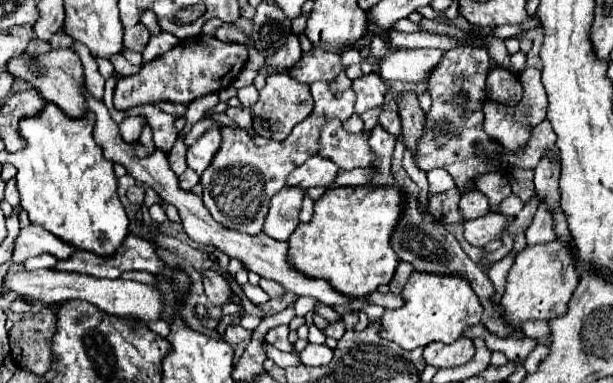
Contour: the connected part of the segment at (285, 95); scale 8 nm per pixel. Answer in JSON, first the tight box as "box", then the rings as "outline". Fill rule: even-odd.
{"box":[250,72,314,140],"outline":[[[286,72],[268,76],[266,86],[260,90],[258,102],[250,106],[252,118],[258,118],[258,120],[270,124],[270,130],[272,130],[270,138],[272,140],[284,140],[292,132],[292,128],[312,112],[312,108],[314,108],[314,100],[310,96],[310,86],[302,84],[302,82],[296,82]]]}

